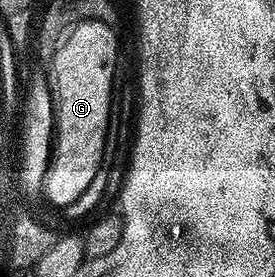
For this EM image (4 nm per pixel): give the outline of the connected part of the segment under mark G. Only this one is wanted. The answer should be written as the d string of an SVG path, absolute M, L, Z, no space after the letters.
M82 21L80 25L71 26L50 57L54 136L42 196L56 207L73 203L73 199L89 187L93 175L97 175L97 167L105 164L103 152L113 110L111 84L119 61L119 37L115 31L100 21Z

